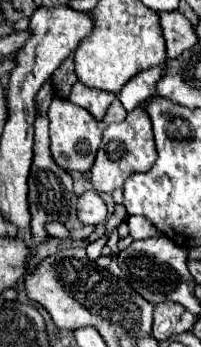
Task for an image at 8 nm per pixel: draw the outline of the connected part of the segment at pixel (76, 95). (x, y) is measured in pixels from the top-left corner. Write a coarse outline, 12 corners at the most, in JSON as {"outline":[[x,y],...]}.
{"outline":[[76,82],[70,102],[102,122],[116,94]]}

